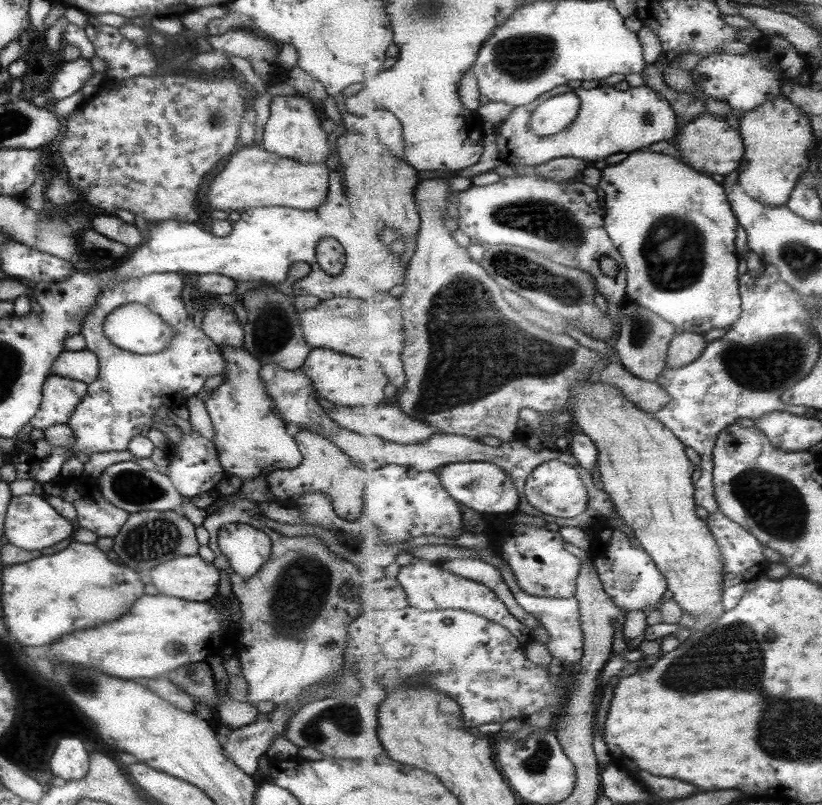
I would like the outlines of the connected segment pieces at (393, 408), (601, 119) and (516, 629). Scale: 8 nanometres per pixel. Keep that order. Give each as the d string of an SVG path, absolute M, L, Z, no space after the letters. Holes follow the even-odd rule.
M392 401L381 406L377 406L375 410L373 410L373 408L361 410L361 408L357 407L334 406L333 412L329 412L329 410L327 410L327 414L333 418L333 422L336 422L339 426L346 428L355 434L377 434L377 436L382 436L385 440L392 440L399 444L425 442L428 438L431 438L434 434L438 433L438 428L436 426L415 420L415 418L409 418L409 414L405 414L405 412L403 412L403 410L401 410L401 408L395 405Z
M561 85L546 94L543 94L538 102L525 106L515 107L512 115L504 120L498 128L499 136L505 138L505 150L508 152L507 165L513 165L511 158L517 157L519 163L527 166L545 164L553 158L575 157L583 160L601 160L609 158L617 152L633 152L647 148L655 142L666 140L670 142L678 136L678 117L670 100L663 93L657 92L647 85L640 87L629 86L626 90L616 90L612 86L599 86L599 88L569 88ZM572 92L578 94L581 106L577 118L567 130L549 137L539 137L530 128L530 120L533 111L539 102L553 98L554 96Z
M417 557L409 566L397 567L393 570L396 579L403 585L410 605L421 610L436 611L445 609L459 609L473 611L487 620L494 621L508 628L524 648L533 641L533 629L527 627L522 621L517 620L507 605L487 585L463 578L441 566L439 561L430 561Z

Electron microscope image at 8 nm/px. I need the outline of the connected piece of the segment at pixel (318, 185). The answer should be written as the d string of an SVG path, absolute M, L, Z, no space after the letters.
M253 144L239 145L227 158L218 167L221 170L211 170L213 178L209 178L209 188L203 196L203 210L213 208L228 214L231 210L241 212L245 208L276 206L306 211L317 208L325 198L329 168L323 162L301 164Z

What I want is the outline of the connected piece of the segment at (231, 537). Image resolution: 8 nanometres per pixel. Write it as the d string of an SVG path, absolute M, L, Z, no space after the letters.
M223 524L218 547L228 560L229 571L243 578L253 576L270 556L270 538L248 524Z

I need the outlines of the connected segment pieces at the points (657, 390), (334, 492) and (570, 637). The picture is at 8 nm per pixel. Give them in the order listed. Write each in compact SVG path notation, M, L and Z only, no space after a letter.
M620 362L608 364L601 372L598 382L617 386L627 396L627 400L651 415L671 403L670 392L667 392L661 384L657 384L657 381L641 380L628 372Z
M292 431L292 439L300 452L301 462L295 468L275 469L267 475L267 488L274 496L273 501L280 504L283 500L296 500L298 496L311 491L325 493L339 518L347 522L355 520L360 513L361 494L367 483L367 472L359 470L335 444L331 444L315 431Z
M503 561L503 565L498 568L506 580L506 583L510 585L510 589L514 592L515 598L520 605L527 612L534 614L541 622L541 626L544 627L548 634L549 639L546 643L551 654L559 660L562 666L579 666L580 660L584 657L584 636L583 636L583 618L582 611L579 606L579 602L575 597L545 597L535 596L531 593L525 592L518 583L514 569L510 567L507 561Z

